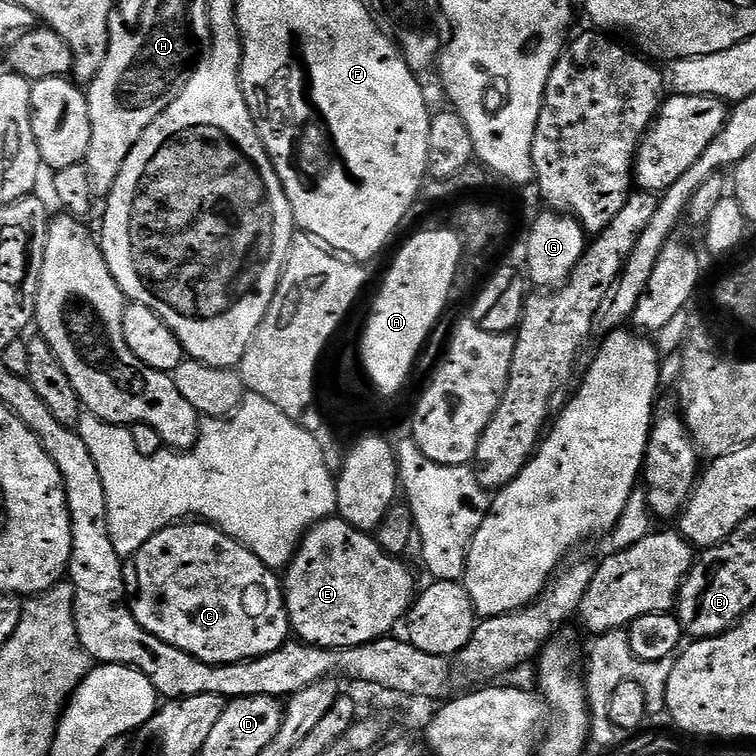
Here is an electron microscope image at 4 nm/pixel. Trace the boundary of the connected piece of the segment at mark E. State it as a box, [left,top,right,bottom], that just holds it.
[282,518,418,648]

